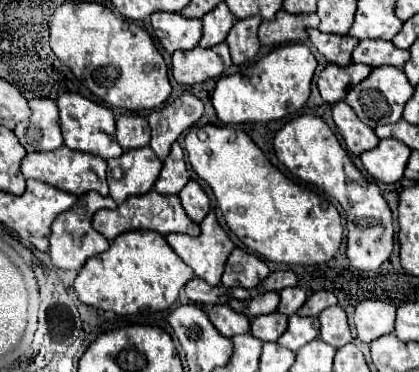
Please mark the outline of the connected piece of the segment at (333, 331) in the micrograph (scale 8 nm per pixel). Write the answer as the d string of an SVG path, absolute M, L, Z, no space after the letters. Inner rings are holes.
M331 306L325 308L319 314L319 322L321 322L321 334L319 338L325 340L327 344L341 348L345 344L351 342L351 332L349 332L349 324L347 324L347 314L341 306Z

